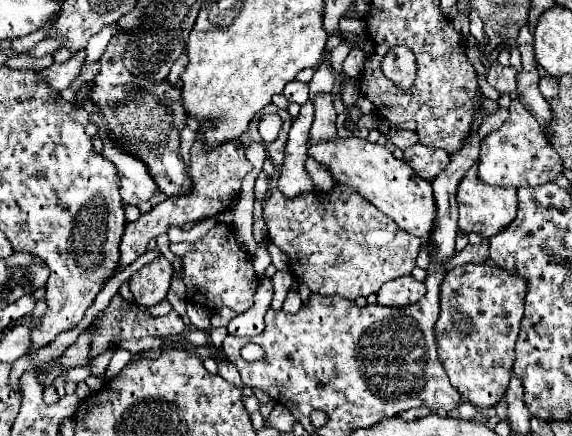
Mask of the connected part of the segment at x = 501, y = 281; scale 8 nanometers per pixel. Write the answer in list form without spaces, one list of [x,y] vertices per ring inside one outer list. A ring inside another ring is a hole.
[[[463,264],[445,274],[441,284],[441,316],[435,324],[439,358],[461,396],[479,406],[495,406],[511,380],[515,340],[523,318],[527,282],[507,270],[483,264]]]

